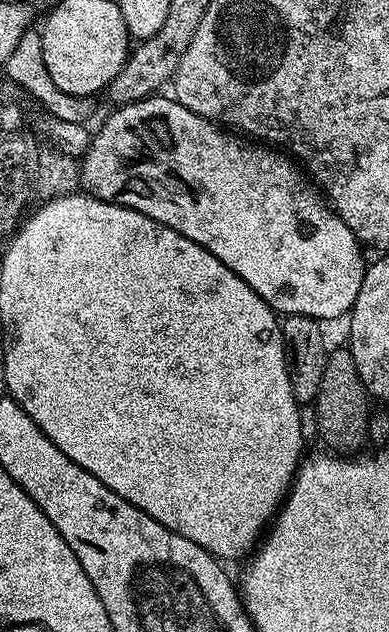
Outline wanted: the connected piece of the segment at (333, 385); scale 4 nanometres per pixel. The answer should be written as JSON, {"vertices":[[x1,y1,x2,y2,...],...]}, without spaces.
{"vertices":[[347,346,333,347,328,353,326,370,322,374,322,386,314,401,317,414,319,439,328,443,333,453,356,454,368,444,368,418,370,397,362,378,358,378,358,366,354,366,352,349]]}

